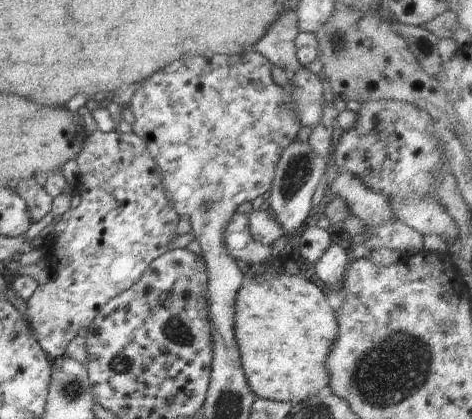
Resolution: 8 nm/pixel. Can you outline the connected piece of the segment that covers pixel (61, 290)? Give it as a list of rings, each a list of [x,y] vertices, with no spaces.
[[[97,130],[87,137],[83,149],[78,153],[76,160],[81,171],[73,194],[79,194],[79,197],[81,197],[80,203],[75,208],[69,208],[61,217],[59,217],[53,231],[44,237],[44,246],[42,249],[45,251],[45,258],[50,263],[51,279],[47,284],[38,284],[33,295],[22,304],[27,304],[28,321],[30,322],[31,331],[33,331],[35,339],[43,348],[43,351],[49,355],[51,360],[65,356],[65,348],[71,343],[71,340],[77,336],[79,330],[87,329],[91,325],[93,319],[95,319],[95,316],[99,313],[99,310],[110,299],[117,297],[120,293],[133,287],[133,285],[139,281],[139,278],[143,275],[143,272],[147,267],[150,266],[150,263],[154,259],[161,257],[161,255],[170,249],[170,244],[178,235],[175,231],[177,231],[180,215],[178,214],[178,211],[175,211],[175,208],[170,203],[170,199],[166,196],[166,187],[163,185],[161,170],[150,156],[146,143],[134,131],[127,133],[118,130],[115,130],[114,132],[102,132],[101,130]]]

